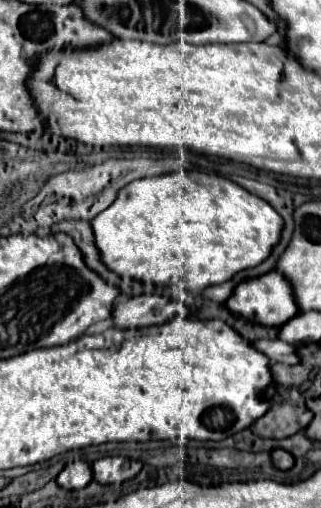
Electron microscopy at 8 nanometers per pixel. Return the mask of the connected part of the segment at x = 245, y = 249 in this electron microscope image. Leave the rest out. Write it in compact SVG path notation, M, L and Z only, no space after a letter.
M178 169L174 173L168 175L158 175L158 177L148 177L148 179L138 179L132 181L128 187L120 189L120 195L116 197L116 201L102 211L96 219L92 219L92 229L94 229L94 237L96 237L96 247L102 255L102 261L108 265L110 271L122 275L122 277L132 277L144 283L154 283L154 285L178 285L184 291L204 291L210 285L218 285L224 281L230 281L238 271L244 269L252 269L256 265L260 265L264 259L270 257L272 249L278 245L280 235L282 235L282 225L284 221L280 219L280 215L274 211L274 207L270 203L264 203L264 199L248 193L244 187L240 187L238 183L220 177L216 173L202 173L202 171L186 171L186 169Z

